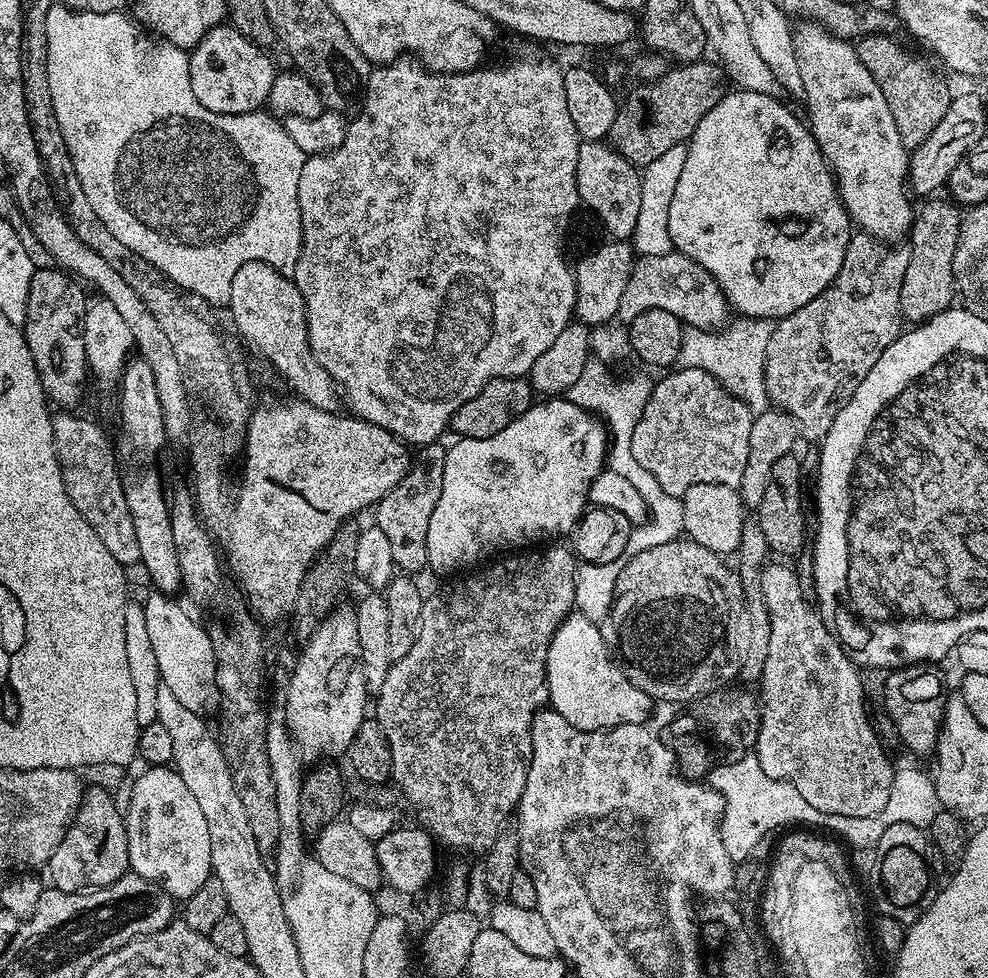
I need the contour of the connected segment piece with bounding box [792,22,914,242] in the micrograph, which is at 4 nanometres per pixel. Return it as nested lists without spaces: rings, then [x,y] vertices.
[[[800,22],[795,25],[792,41],[798,58],[798,74],[802,78],[802,99],[808,103],[807,123],[812,137],[820,147],[824,161],[836,178],[840,201],[848,211],[848,219],[861,232],[869,232],[885,242],[900,242],[912,231],[914,215],[913,197],[906,187],[908,182],[908,157],[910,149],[901,140],[894,114],[883,97],[878,82],[857,56],[855,47],[841,36],[827,32],[822,24]]]

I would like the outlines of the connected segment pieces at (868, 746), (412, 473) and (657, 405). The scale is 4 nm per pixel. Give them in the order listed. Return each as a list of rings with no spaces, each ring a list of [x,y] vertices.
[[[769,563],[760,574],[762,594],[766,594],[766,606],[770,610],[770,650],[766,650],[766,666],[758,681],[760,729],[758,730],[754,755],[758,758],[762,770],[766,770],[766,774],[770,774],[770,778],[788,781],[795,790],[802,794],[803,798],[806,798],[807,802],[814,806],[815,810],[820,810],[822,814],[842,815],[847,818],[870,818],[878,815],[886,806],[887,798],[890,797],[894,765],[892,766],[891,758],[884,753],[884,748],[880,745],[882,740],[874,727],[874,720],[872,724],[871,718],[868,717],[868,708],[864,705],[864,684],[860,681],[861,669],[853,664],[847,652],[844,651],[844,647],[829,632],[822,622],[819,611],[814,607],[813,601],[809,597],[808,600],[804,597],[804,588],[800,585],[799,578],[784,565],[787,563],[776,563],[780,564]]]
[[[440,442],[425,444],[415,453],[414,463],[408,472],[375,505],[374,524],[381,528],[390,542],[395,567],[404,574],[425,571],[428,555],[426,554],[426,530],[430,528],[430,514],[438,502],[442,490],[442,470],[446,462],[446,448]]]
[[[680,368],[661,376],[664,377],[652,385],[649,401],[631,439],[638,466],[650,470],[650,474],[658,478],[658,486],[671,496],[683,498],[686,490],[698,486],[698,482],[714,482],[739,489],[742,474],[746,471],[746,454],[750,454],[750,426],[754,419],[748,407],[734,393],[727,392],[714,377],[697,368]]]

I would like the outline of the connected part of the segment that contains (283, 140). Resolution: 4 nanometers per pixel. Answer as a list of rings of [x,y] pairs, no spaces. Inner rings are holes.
[[[67,6],[59,8],[50,12],[43,27],[43,39],[46,41],[46,74],[49,78],[50,96],[53,98],[54,114],[57,115],[62,138],[65,139],[82,189],[85,190],[87,198],[90,198],[95,213],[102,218],[102,222],[114,237],[129,247],[134,254],[148,260],[156,271],[167,277],[171,283],[194,295],[201,295],[213,306],[228,304],[234,274],[246,262],[264,260],[270,266],[281,270],[295,269],[302,246],[298,177],[302,175],[306,157],[302,150],[298,150],[294,138],[286,134],[283,123],[275,115],[264,110],[246,114],[214,114],[214,110],[206,110],[206,106],[198,102],[190,84],[190,70],[184,63],[184,54],[175,50],[174,42],[159,44],[155,40],[155,35],[147,36],[148,32],[142,30],[141,25],[131,15],[103,16],[93,12],[77,12],[76,9]]]

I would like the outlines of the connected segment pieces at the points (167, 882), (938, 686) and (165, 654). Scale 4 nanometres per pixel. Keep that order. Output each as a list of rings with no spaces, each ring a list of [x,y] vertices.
[[[148,766],[145,772],[132,784],[132,797],[126,804],[126,823],[128,825],[128,867],[135,875],[146,878],[156,884],[166,894],[183,902],[206,882],[212,875],[212,859],[210,858],[210,830],[206,826],[206,818],[194,794],[186,787],[186,782],[172,766]]]
[[[931,663],[907,664],[904,668],[893,668],[887,673],[884,680],[884,708],[887,719],[892,722],[892,731],[912,752],[924,756],[933,751],[936,747],[936,740],[940,737],[940,723],[944,717],[944,702],[946,691],[944,684],[940,681],[940,676],[935,672]]]
[[[153,591],[144,600],[146,627],[151,649],[156,657],[161,685],[173,691],[174,698],[186,710],[207,717],[219,709],[220,691],[217,688],[217,660],[207,629],[196,622],[173,597]]]

